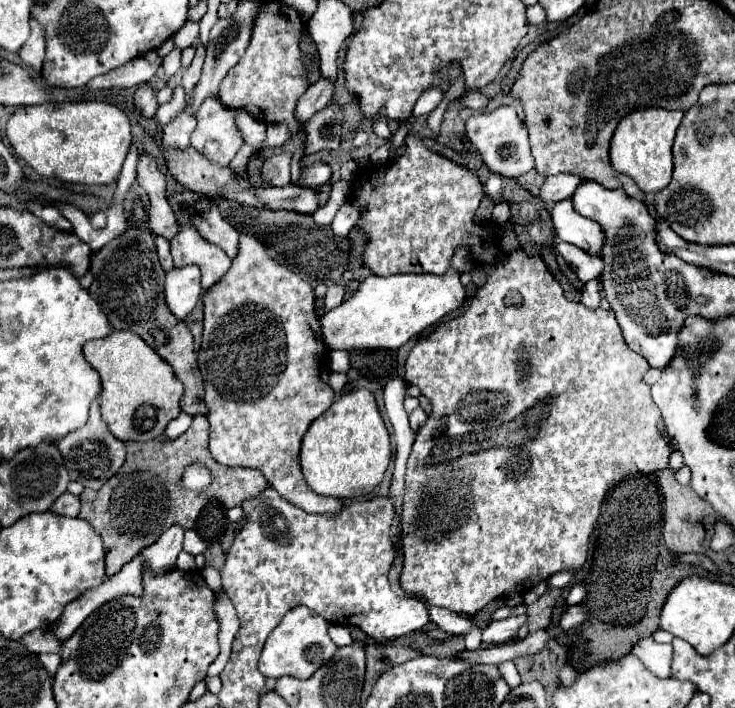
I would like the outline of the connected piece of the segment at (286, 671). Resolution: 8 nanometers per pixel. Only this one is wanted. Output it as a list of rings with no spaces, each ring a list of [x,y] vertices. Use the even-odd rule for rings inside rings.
[[[306,606],[290,610],[266,638],[258,670],[268,678],[280,678],[280,676],[292,676],[298,680],[310,678],[338,650],[338,646],[328,636],[328,626],[330,624],[320,614],[308,610]]]

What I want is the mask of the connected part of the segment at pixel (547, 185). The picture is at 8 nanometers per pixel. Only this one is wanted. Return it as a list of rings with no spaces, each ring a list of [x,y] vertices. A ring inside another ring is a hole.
[[[556,174],[556,176],[548,176],[540,188],[540,198],[548,204],[566,200],[574,194],[576,186],[582,182],[582,178],[574,176],[574,174]]]

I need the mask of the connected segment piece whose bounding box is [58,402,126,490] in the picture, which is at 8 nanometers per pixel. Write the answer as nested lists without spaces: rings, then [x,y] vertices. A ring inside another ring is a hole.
[[[94,402],[90,406],[88,422],[82,428],[78,428],[78,430],[70,432],[68,436],[64,436],[58,442],[58,448],[64,456],[64,464],[66,464],[66,470],[68,470],[70,478],[80,482],[84,488],[94,488],[94,490],[98,490],[108,478],[112,478],[120,470],[120,466],[124,464],[124,458],[126,458],[124,442],[118,440],[116,436],[112,436],[112,432],[102,422],[98,402]]]

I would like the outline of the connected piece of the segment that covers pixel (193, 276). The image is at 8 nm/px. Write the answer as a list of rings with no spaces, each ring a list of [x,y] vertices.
[[[196,266],[172,268],[168,272],[168,278],[164,282],[166,304],[178,320],[184,320],[192,312],[200,298],[200,292],[200,270]]]

